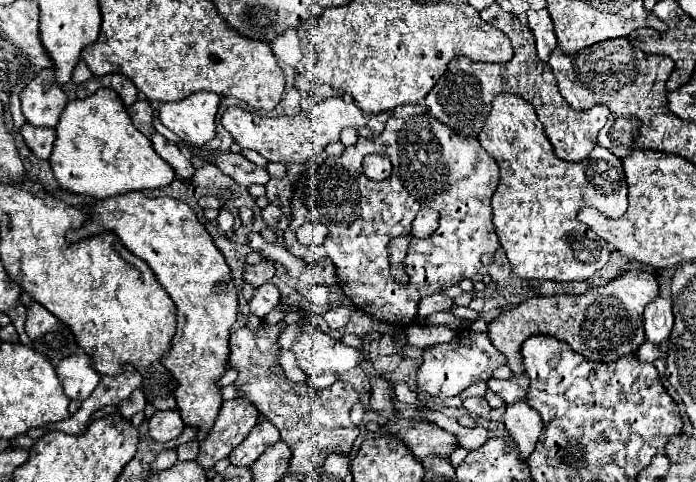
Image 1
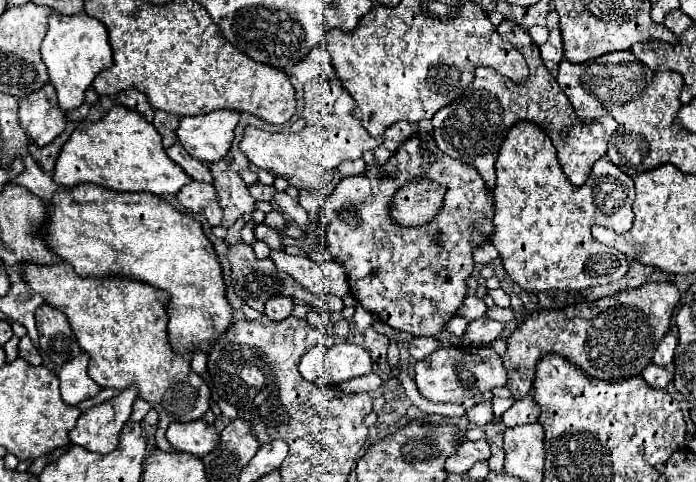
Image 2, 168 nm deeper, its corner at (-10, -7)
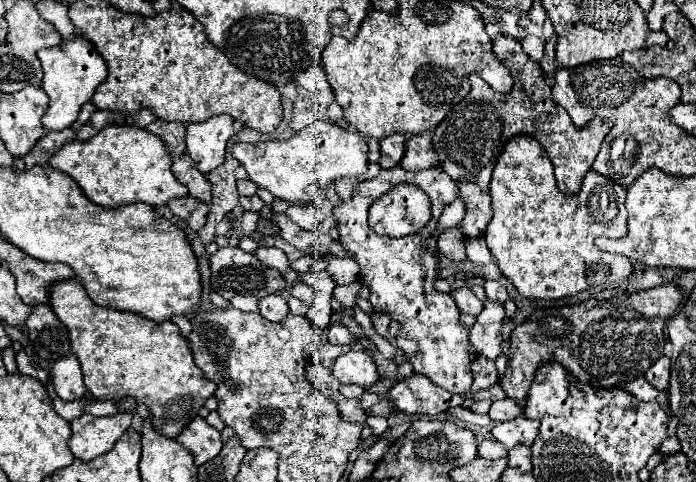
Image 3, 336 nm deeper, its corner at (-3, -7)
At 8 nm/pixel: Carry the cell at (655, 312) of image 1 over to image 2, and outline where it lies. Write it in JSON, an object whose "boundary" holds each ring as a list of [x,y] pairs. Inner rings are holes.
{"boundary":[[[668,332],[668,334],[664,336],[662,344],[658,346],[658,350],[656,350],[652,362],[656,362],[656,364],[662,366],[662,368],[670,368],[670,364],[672,364],[672,360],[674,360],[674,348],[676,348],[676,342],[678,342],[676,336],[674,336],[672,332]]]}

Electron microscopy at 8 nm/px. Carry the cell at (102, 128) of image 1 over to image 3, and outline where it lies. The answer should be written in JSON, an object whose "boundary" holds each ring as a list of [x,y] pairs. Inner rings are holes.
{"boundary":[[[109,124],[85,142],[67,142],[51,156],[49,164],[59,172],[69,174],[83,188],[89,200],[105,208],[117,208],[131,202],[161,206],[171,198],[187,194],[187,186],[179,182],[177,176],[173,176],[173,160],[165,152],[161,140],[137,126]]]}

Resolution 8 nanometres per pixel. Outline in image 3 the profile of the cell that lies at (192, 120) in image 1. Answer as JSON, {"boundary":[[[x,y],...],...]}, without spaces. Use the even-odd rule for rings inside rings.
{"boundary":[[[217,114],[209,120],[187,124],[187,154],[197,164],[199,172],[207,174],[215,170],[219,164],[223,164],[225,146],[233,134],[233,118],[227,114]]]}

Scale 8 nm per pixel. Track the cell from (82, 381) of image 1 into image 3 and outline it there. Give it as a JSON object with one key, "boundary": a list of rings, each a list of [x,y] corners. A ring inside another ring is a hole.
{"boundary":[[[73,354],[61,358],[53,364],[51,380],[53,380],[53,388],[55,388],[57,396],[63,400],[79,400],[87,392],[87,388],[83,384],[79,360]]]}

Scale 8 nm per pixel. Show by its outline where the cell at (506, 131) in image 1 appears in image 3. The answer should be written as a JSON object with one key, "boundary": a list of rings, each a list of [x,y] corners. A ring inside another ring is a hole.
{"boundary":[[[521,134],[521,136],[513,136],[505,144],[501,156],[497,158],[489,194],[491,194],[493,218],[487,224],[485,240],[487,240],[491,254],[497,260],[501,274],[513,282],[513,286],[519,290],[521,296],[525,298],[565,298],[565,296],[573,296],[583,290],[591,290],[591,292],[603,290],[605,286],[625,280],[631,274],[633,264],[629,258],[603,252],[593,244],[593,238],[597,236],[623,238],[627,232],[625,190],[611,178],[595,170],[589,170],[577,194],[571,194],[571,196],[561,194],[555,182],[553,164],[545,148],[531,136]]]}

